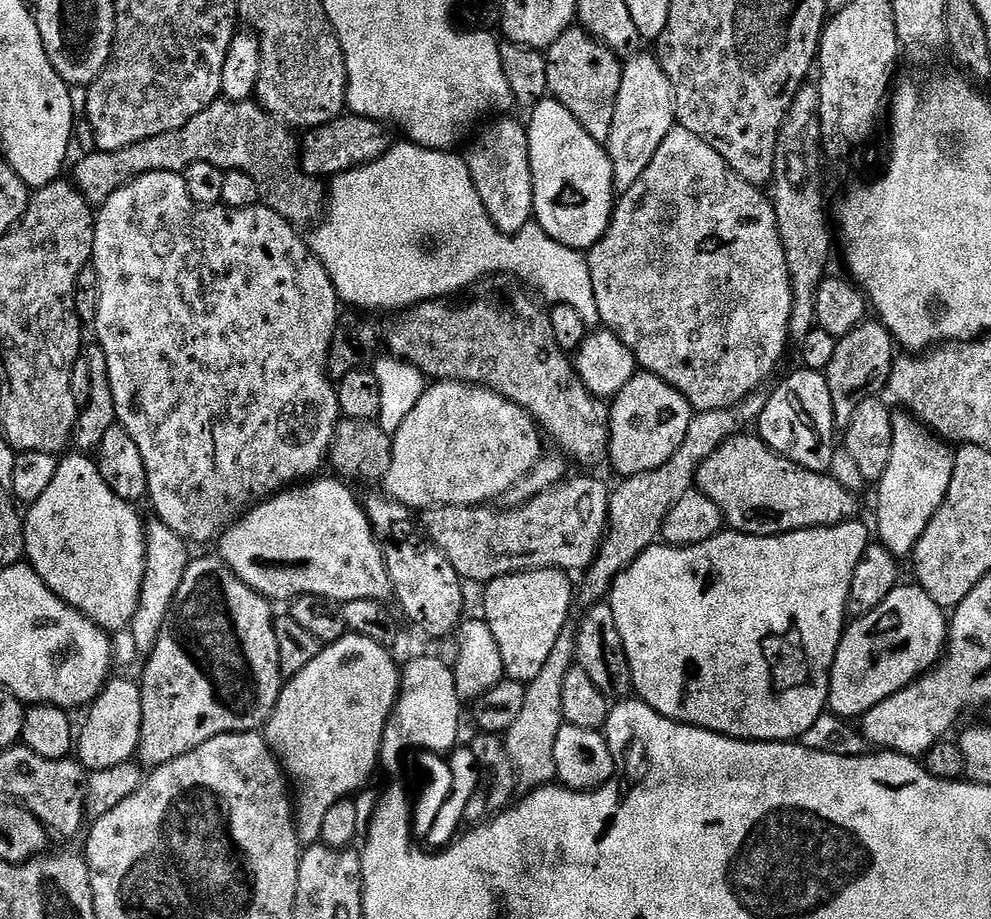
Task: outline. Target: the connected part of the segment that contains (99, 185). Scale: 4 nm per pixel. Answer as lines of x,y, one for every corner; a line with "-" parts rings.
223,98
215,100
202,114
190,118
186,126
178,130
170,130
161,136
146,138
134,146
126,146
122,150
113,152
93,151
93,156
84,156
76,164
76,176
74,183
76,189
87,198
89,204
99,206
114,194
114,190
125,188
128,181
136,176
150,174
151,172
178,172
183,173
194,162
210,162
210,166
218,166
226,172
245,172
254,178
254,183
258,185
260,199
263,207
277,212
283,220
297,229
304,230
309,226
315,225
317,221
325,215
328,202
328,193
323,179
315,176
305,176
304,169
300,167
300,149
301,141
297,133
265,112
259,103
252,100
243,100
242,102
232,102

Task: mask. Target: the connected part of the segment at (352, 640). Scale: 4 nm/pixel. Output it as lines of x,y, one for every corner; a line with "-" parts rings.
349,634
343,636
341,640
335,640
332,644
321,647
318,658
314,658
314,662
310,662
310,666
306,666
306,670
302,670
302,674
291,677
285,683
284,689
280,691
280,697
276,703
276,711
268,719
262,735
268,741
268,746
271,748
272,753
280,761
287,779
294,785
294,819
296,822
298,842
301,846
311,846
320,843
322,822
325,821
326,814
330,814
330,806
334,806
334,802
338,802
339,800
355,797
367,785
364,783
371,778
372,771
378,768
380,764
380,743
386,738
384,732
388,725
388,719
392,717
392,711
396,708
396,699
400,696
402,668
399,663
396,665
396,660
392,655
393,653
389,649
378,646
378,642
370,642
370,638
362,638
361,636

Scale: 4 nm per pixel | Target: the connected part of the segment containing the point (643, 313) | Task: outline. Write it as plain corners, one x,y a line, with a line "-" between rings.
674,126
666,138
662,138
662,146
650,158
650,166
642,170
642,178
634,182
619,197
612,213
612,223
608,225
606,234
592,248
587,249
586,259
590,270
590,282
594,286
594,302
598,306
599,323
620,339
634,354
637,365
643,371
662,378
696,412
709,412
723,408
735,408
749,394
763,389
764,383
772,376
772,371
780,364
784,351
790,345
790,329
792,327
792,283
790,272
786,266
785,250
778,234
778,222
774,218
774,206
767,195
764,196
757,185
746,182
733,168
698,134
690,134
690,130

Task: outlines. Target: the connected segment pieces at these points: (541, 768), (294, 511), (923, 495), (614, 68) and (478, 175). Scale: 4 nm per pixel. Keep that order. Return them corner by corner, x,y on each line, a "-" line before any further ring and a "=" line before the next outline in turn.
569,626
554,642
546,666
542,666
538,678
526,685
526,702
518,713
514,726
503,737
506,751
513,760
517,781
525,784
525,789
543,788
556,780
556,743
560,728
565,724
562,710
562,682
566,674
576,664
576,628
=
314,478
306,485
300,484
291,488
283,489
275,496
269,497
263,503
250,508
239,520
227,529
218,541
218,554
222,561
236,576
242,578
244,582
255,592
262,594
269,601
291,602
300,596
320,596
333,603
343,604
346,601
357,601
358,598
371,598
372,600
387,601
392,595
392,583
390,582
389,571
386,570
385,558
381,548
373,533
373,528
369,524
369,518
364,512
361,501
357,500
351,488
345,481
335,478
=
893,411
892,425
894,450
890,450
890,466
886,466
886,474
878,482
880,493
876,496
876,528
880,531
879,543
885,544
896,557
908,558
915,552
918,538
922,538
926,526
930,526
930,518
934,518
938,506
942,506
946,490
950,490
950,478
954,474
956,458
953,449
931,428
921,424
912,413
=
579,26
565,30
546,50
546,82
551,99
566,106
566,110
570,110
570,114
574,114
576,121
584,127
586,134
601,142
606,142
610,138
610,126
614,122
614,106
618,90
622,86
623,73
621,57
=
508,118
493,119
489,128
481,127
471,137
466,163
474,190
478,190
478,198
482,198
482,206
486,206
486,214
490,214
494,226
499,232
515,234
533,219
534,178
530,170
527,127
521,121
519,124
516,120
504,119

